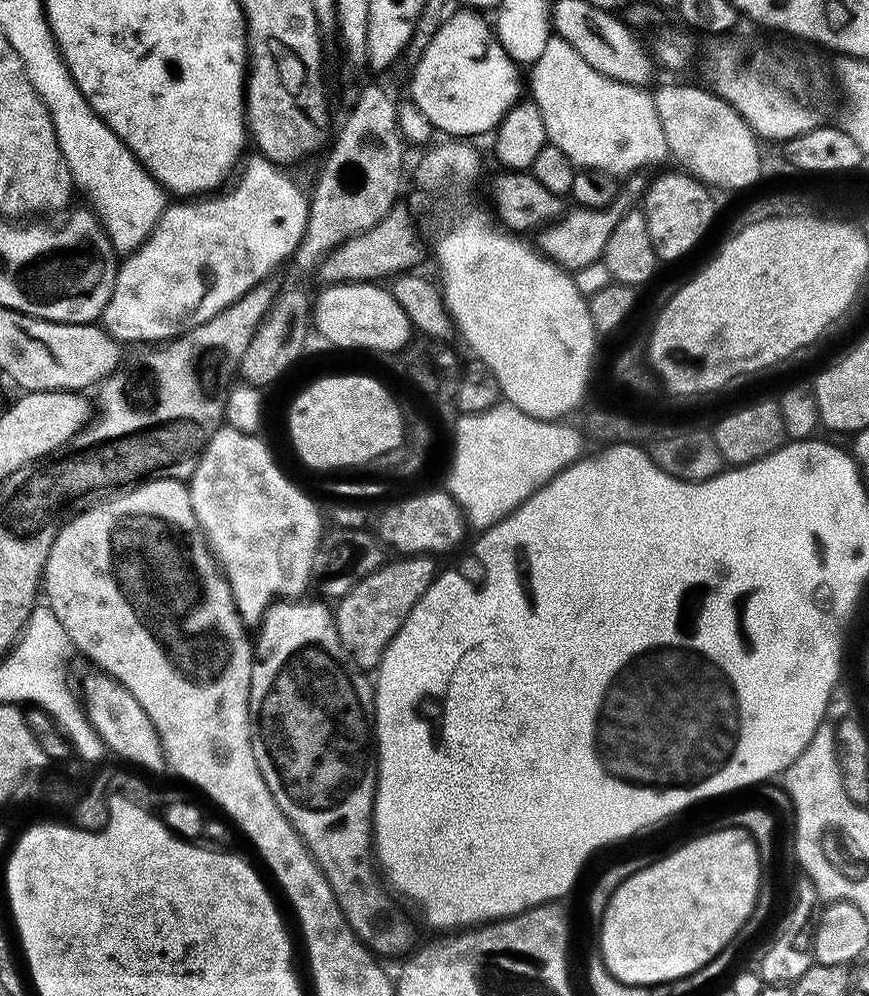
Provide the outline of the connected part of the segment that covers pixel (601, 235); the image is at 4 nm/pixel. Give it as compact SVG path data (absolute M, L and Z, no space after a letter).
M632 174L623 181L620 193L614 198L614 202L608 208L581 208L572 206L565 211L559 220L545 224L539 229L540 244L539 251L543 252L547 260L552 260L559 268L565 270L577 270L598 263L602 260L606 250L606 241L609 240L614 226L627 212L633 211L632 204L641 199L646 187L643 175Z

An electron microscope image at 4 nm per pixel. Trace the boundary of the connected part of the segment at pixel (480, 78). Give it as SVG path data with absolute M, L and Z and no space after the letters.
M456 10L446 24L438 30L430 44L426 46L421 60L411 69L412 85L409 86L409 94L407 95L410 97L410 100L416 104L417 108L422 110L423 114L426 114L426 117L428 117L432 123L433 129L435 129L437 133L445 132L443 135L448 138L473 138L472 136L480 136L483 132L491 133L500 124L500 121L503 120L505 114L517 104L522 96L522 93L520 93L521 69L500 45L499 38L495 34L493 25L489 23L489 21L487 24L483 18L485 17L476 10Z

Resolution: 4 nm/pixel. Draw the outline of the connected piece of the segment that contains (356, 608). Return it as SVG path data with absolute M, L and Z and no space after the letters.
M404 554L396 559L400 560L389 559L369 576L361 576L347 594L339 597L337 604L340 605L335 605L340 645L357 669L375 670L380 667L380 659L384 657L388 643L396 637L416 603L424 597L438 575L438 567L431 555Z

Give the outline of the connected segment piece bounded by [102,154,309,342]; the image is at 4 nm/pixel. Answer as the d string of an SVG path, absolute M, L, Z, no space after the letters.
M259 154L249 155L243 161L238 175L235 177L236 185L233 186L232 192L217 191L215 194L204 194L199 198L184 198L180 204L169 203L164 212L158 218L154 230L144 240L144 245L135 248L132 252L127 253L119 261L116 270L116 281L114 290L110 294L110 300L104 307L102 315L102 327L105 332L114 340L127 342L127 340L152 340L148 342L167 342L179 335L182 330L191 330L205 324L210 318L214 318L222 310L229 308L234 302L238 302L248 293L251 288L257 284L263 284L269 279L268 275L283 262L293 255L293 252L300 244L303 238L303 232L307 230L307 220L309 217L309 197L306 192L300 189L300 184L291 176L291 171L285 170L281 165L275 164L274 161L268 160L265 156Z

